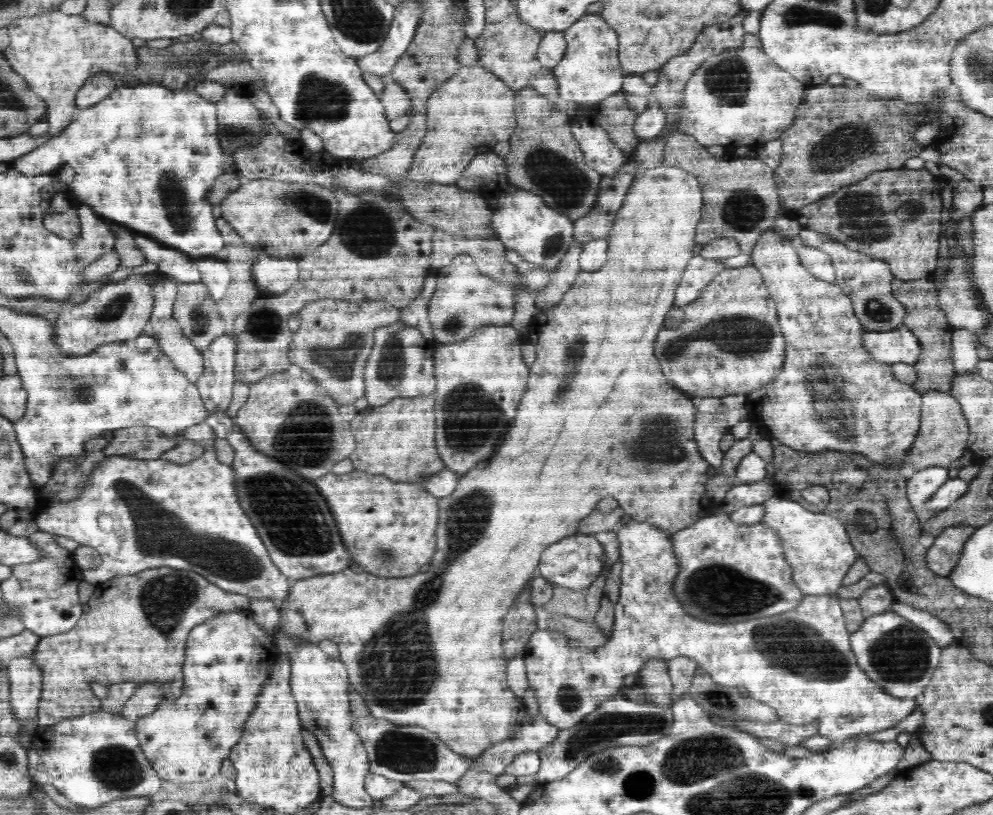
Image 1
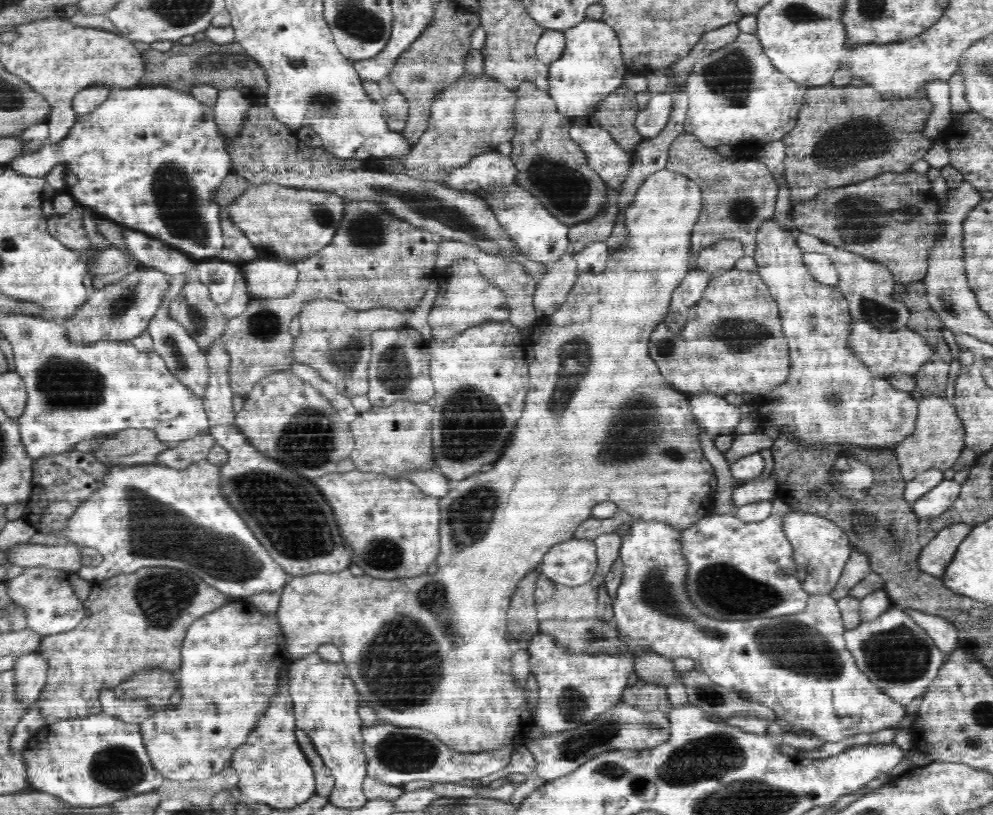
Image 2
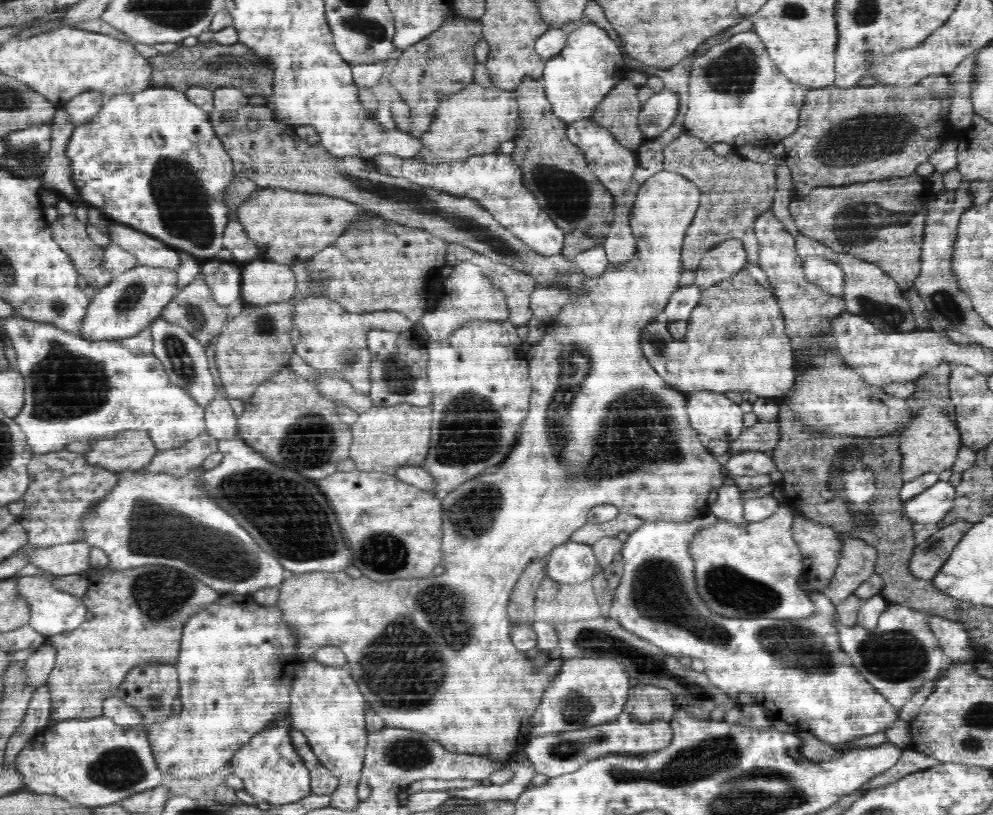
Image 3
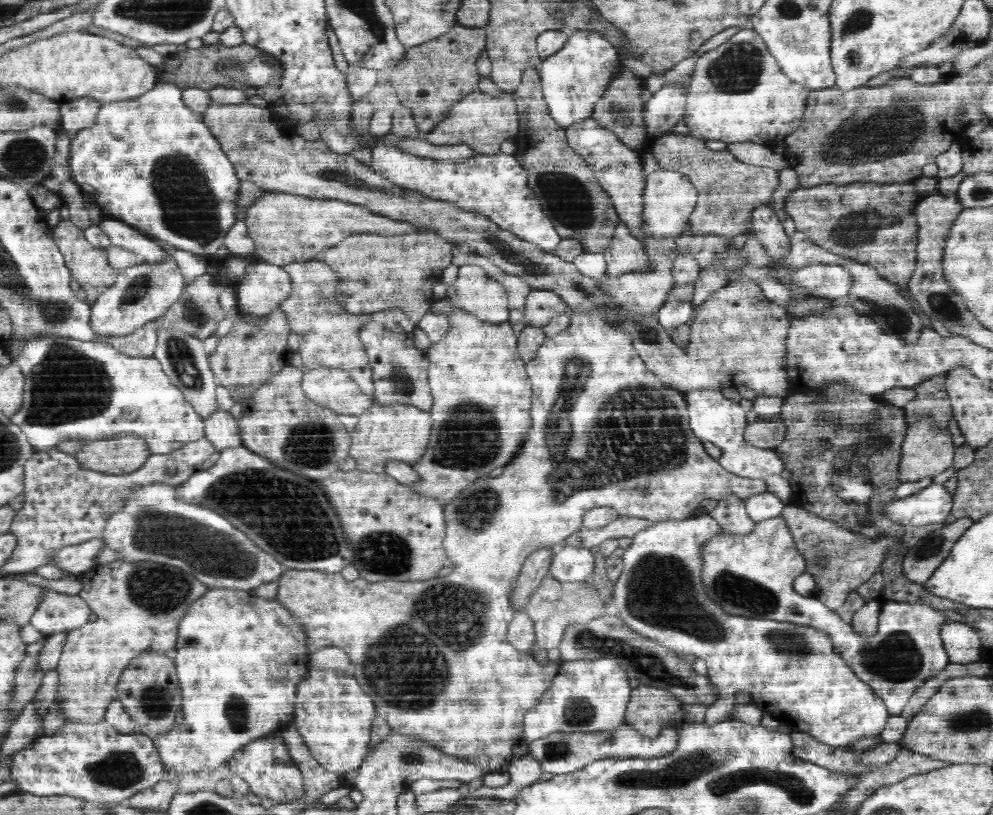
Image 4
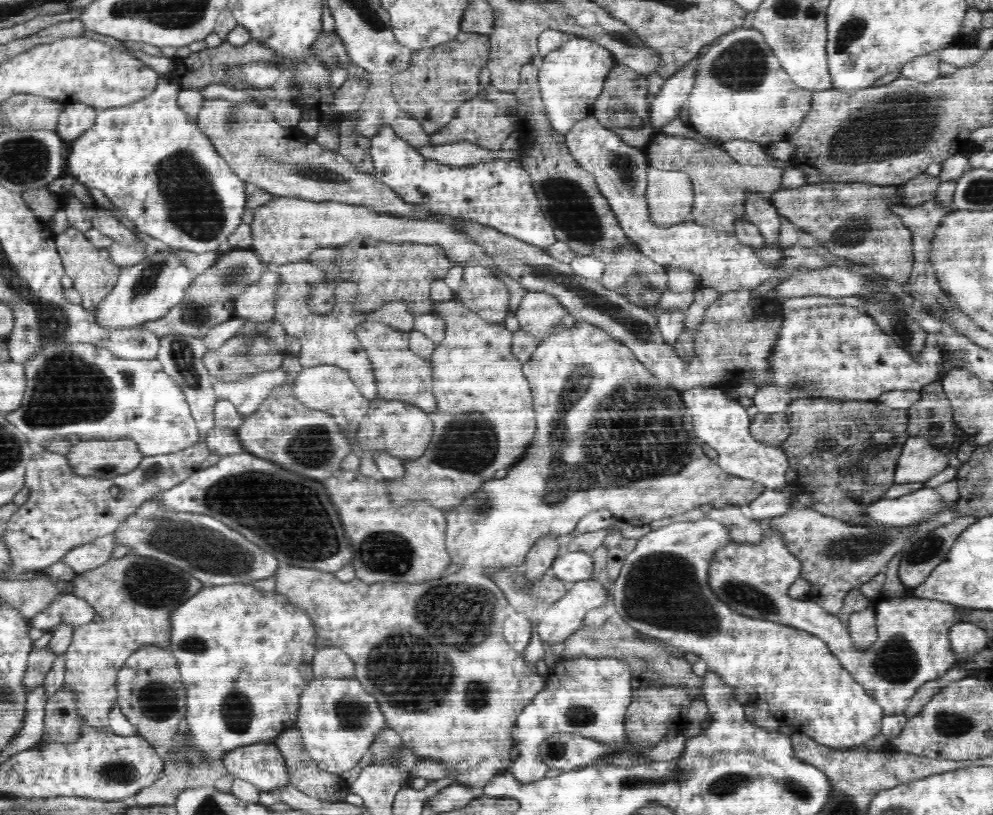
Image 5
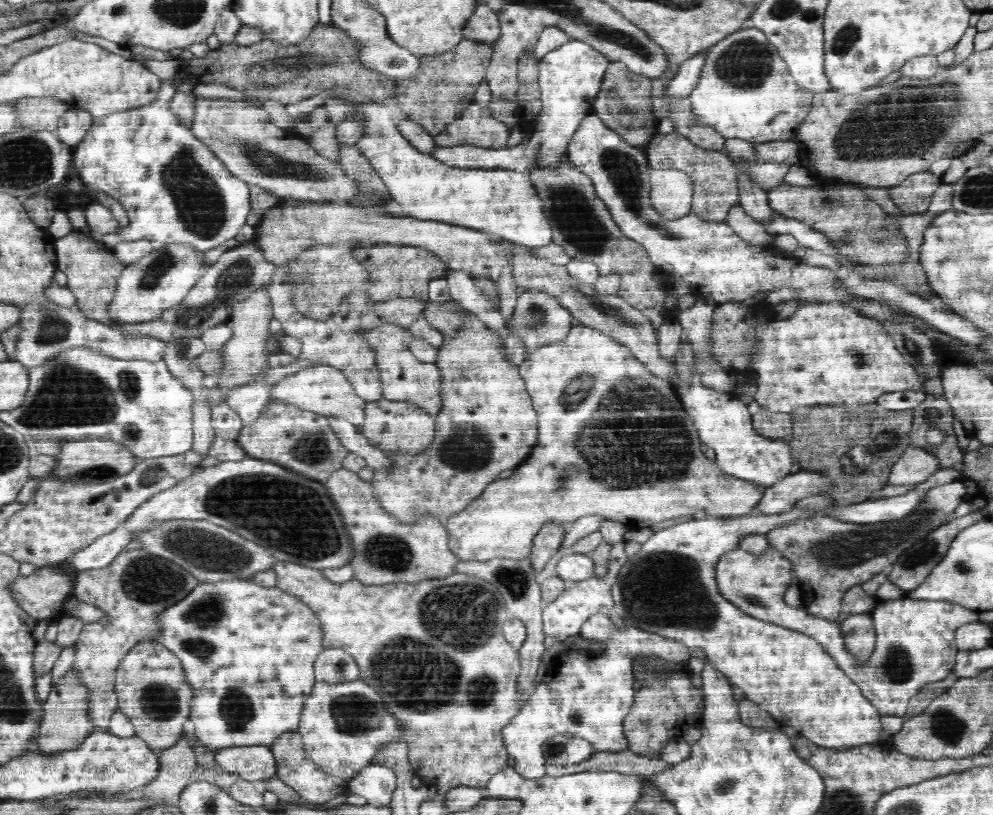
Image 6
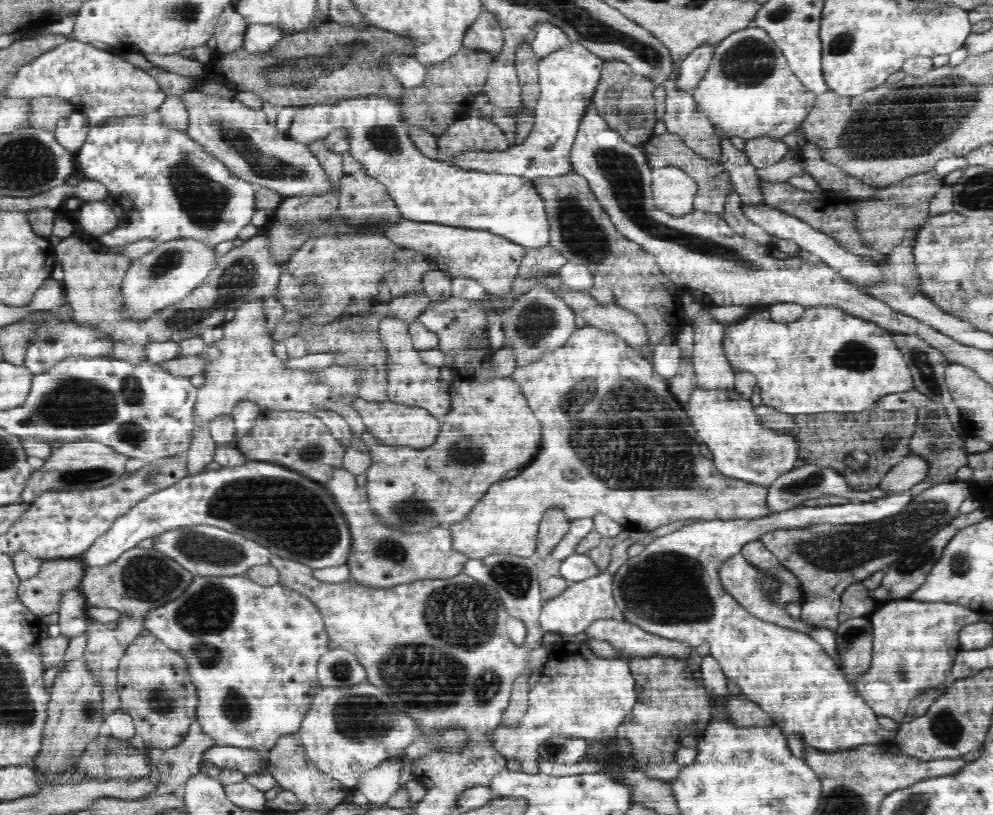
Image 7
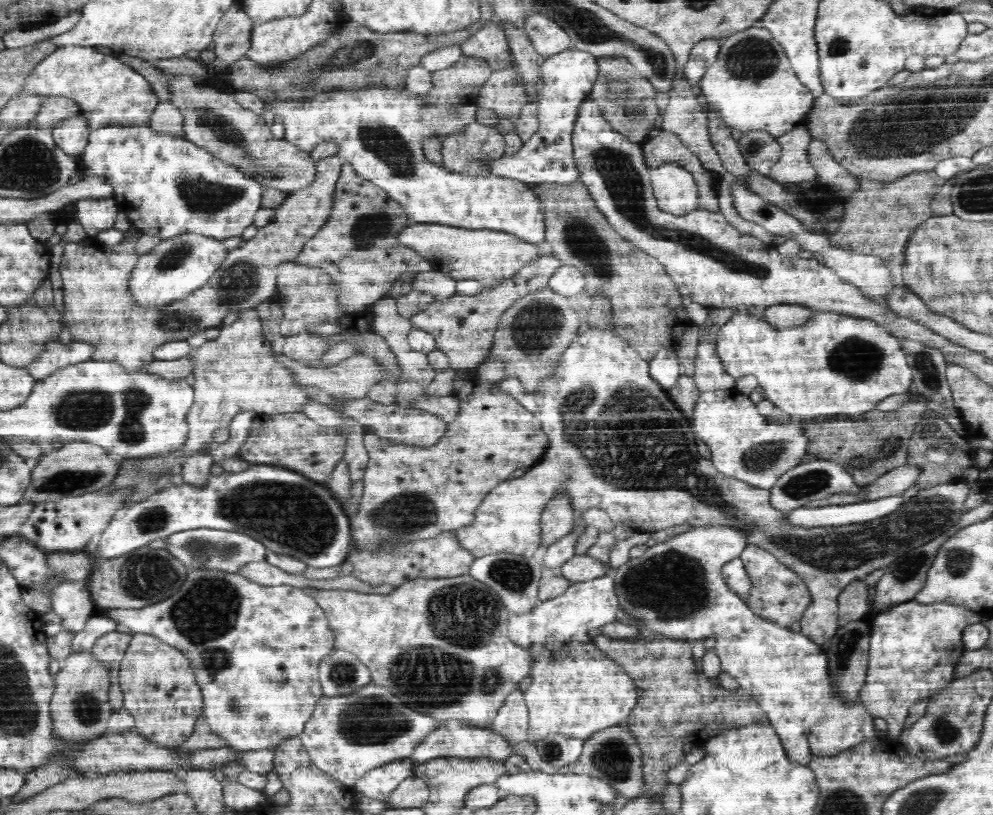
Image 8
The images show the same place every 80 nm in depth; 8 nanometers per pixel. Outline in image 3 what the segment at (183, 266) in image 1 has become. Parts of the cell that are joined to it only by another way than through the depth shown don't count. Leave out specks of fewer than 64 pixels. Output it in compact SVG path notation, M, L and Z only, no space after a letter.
M110 221L109 239L133 254L140 265L176 271L182 261L176 249L122 223Z

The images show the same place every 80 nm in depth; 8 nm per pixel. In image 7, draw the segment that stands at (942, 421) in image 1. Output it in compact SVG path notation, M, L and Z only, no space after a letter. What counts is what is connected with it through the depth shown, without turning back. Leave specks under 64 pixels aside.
M908 454L893 466L886 475L879 488L889 494L909 491L914 484L922 482L929 471L929 462L917 454Z

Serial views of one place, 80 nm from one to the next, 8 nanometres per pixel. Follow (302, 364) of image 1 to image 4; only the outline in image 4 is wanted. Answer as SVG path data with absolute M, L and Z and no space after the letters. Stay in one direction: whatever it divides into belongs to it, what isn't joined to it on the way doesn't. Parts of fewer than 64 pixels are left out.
M314 258L309 261L291 262L284 265L283 269L289 274L292 292L279 304L279 309L286 315L291 332L301 335L298 352L304 368L340 368L350 375L364 394L373 396L374 383L368 352L360 340L362 327L366 323L374 322L395 333L411 333L416 324L398 307L364 315L348 312L336 299L336 271L324 264L324 261Z

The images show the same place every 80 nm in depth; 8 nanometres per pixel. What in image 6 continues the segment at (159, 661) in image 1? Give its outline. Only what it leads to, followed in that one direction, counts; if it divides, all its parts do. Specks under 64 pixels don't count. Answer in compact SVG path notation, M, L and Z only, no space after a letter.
M140 549L123 551L105 568L77 572L71 596L100 608L109 620L106 626L98 622L84 625L75 643L76 660L71 669L90 695L88 715L98 730L106 730L110 718L119 710L115 672L121 658L128 654L136 642L158 640L160 614L190 594L198 583L196 577L178 564Z

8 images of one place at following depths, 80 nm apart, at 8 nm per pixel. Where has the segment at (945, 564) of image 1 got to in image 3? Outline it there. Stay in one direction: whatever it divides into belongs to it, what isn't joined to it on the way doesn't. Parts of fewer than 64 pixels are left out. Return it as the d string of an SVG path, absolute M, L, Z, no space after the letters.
M960 520L938 530L936 534L921 542L911 558L910 571L916 577L933 580L933 576L947 563L954 547L972 526L972 523Z

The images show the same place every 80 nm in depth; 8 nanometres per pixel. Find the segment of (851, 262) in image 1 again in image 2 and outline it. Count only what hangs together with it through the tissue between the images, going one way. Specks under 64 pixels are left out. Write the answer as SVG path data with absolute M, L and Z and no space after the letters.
M805 232L799 233L795 239L803 253L824 254L835 264L840 280L839 290L848 300L852 319L870 323L874 328L881 331L896 331L908 327L910 311L903 302L894 298L896 282L893 274L884 263L868 260L858 254L842 250L840 247L836 248L820 240L817 236Z

